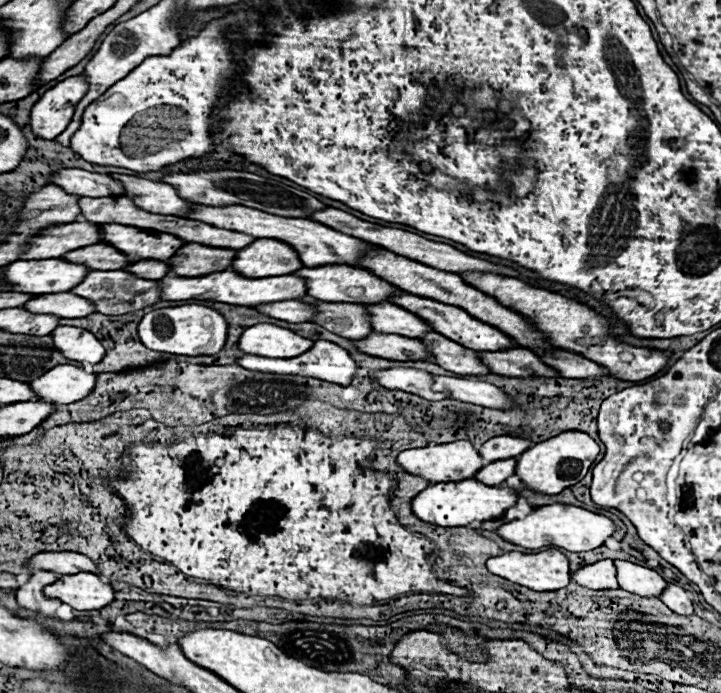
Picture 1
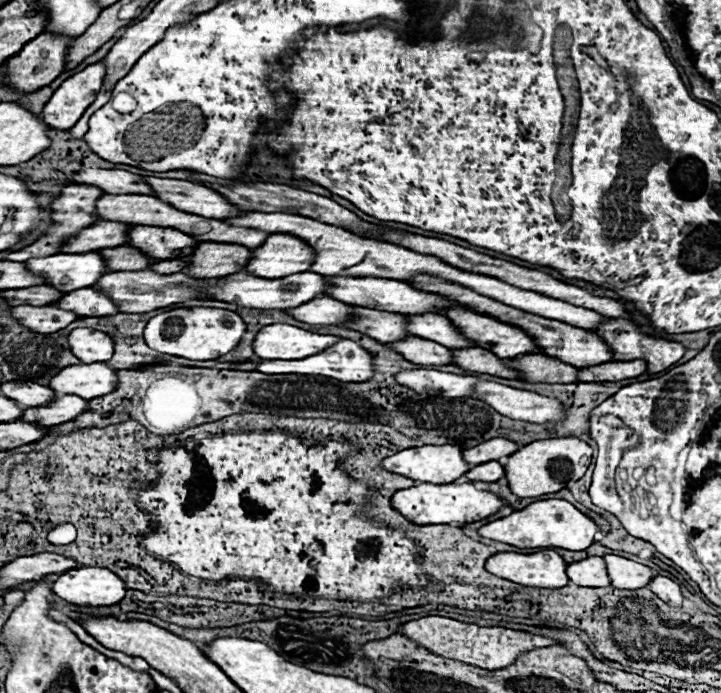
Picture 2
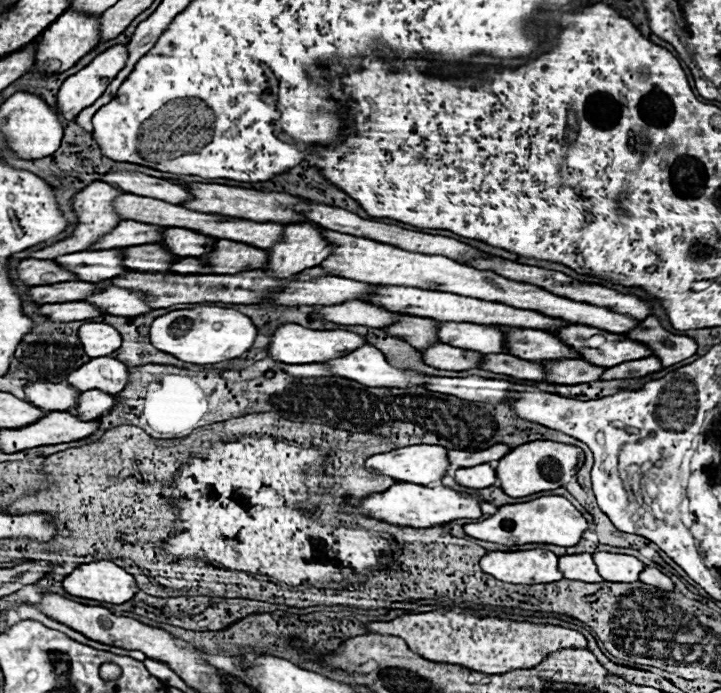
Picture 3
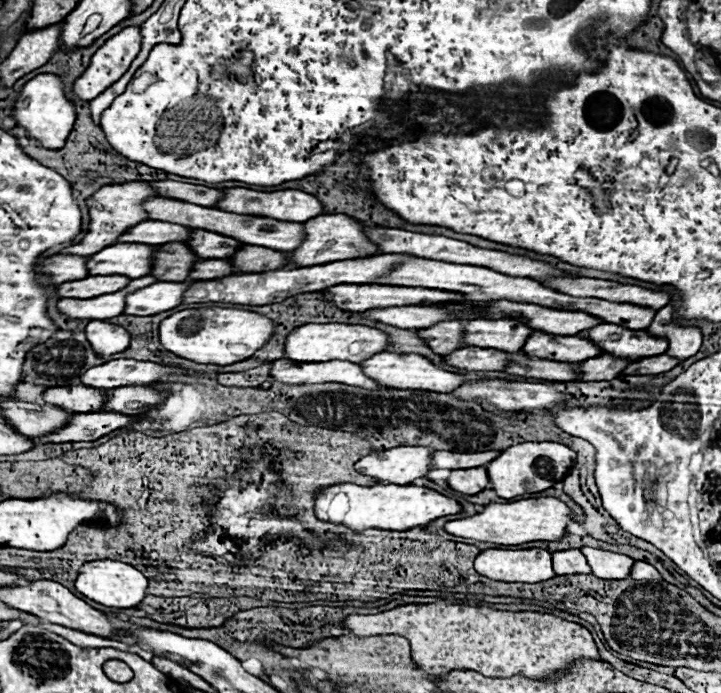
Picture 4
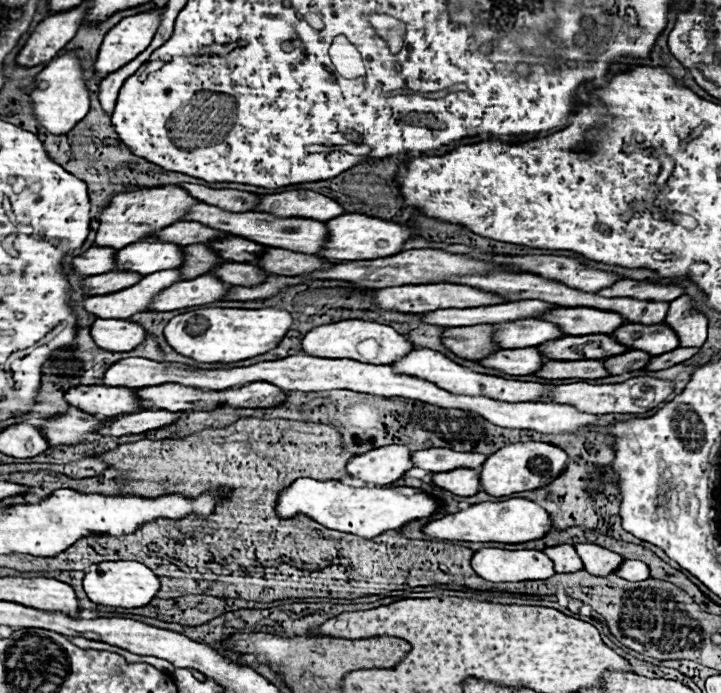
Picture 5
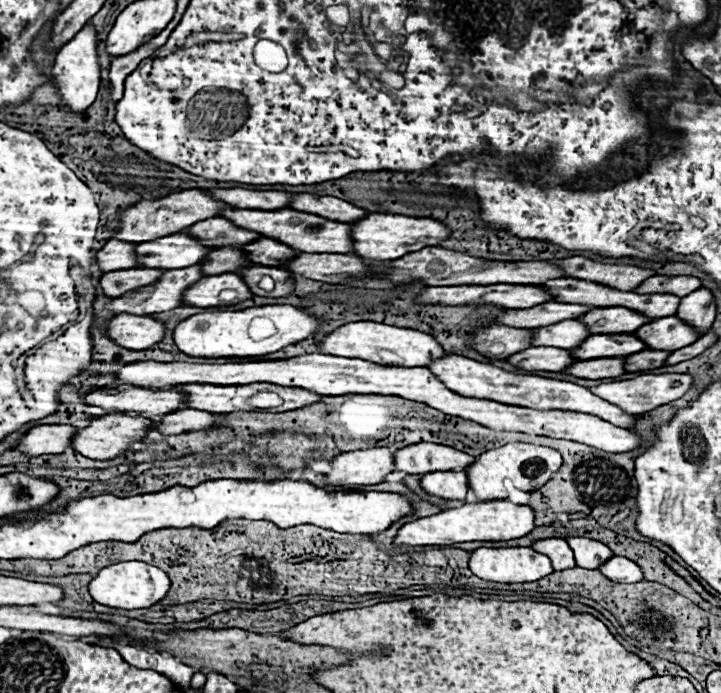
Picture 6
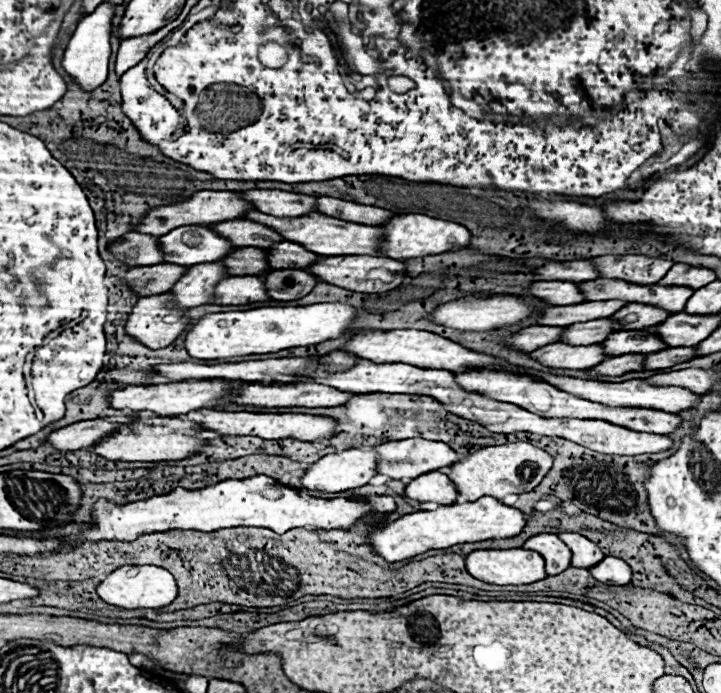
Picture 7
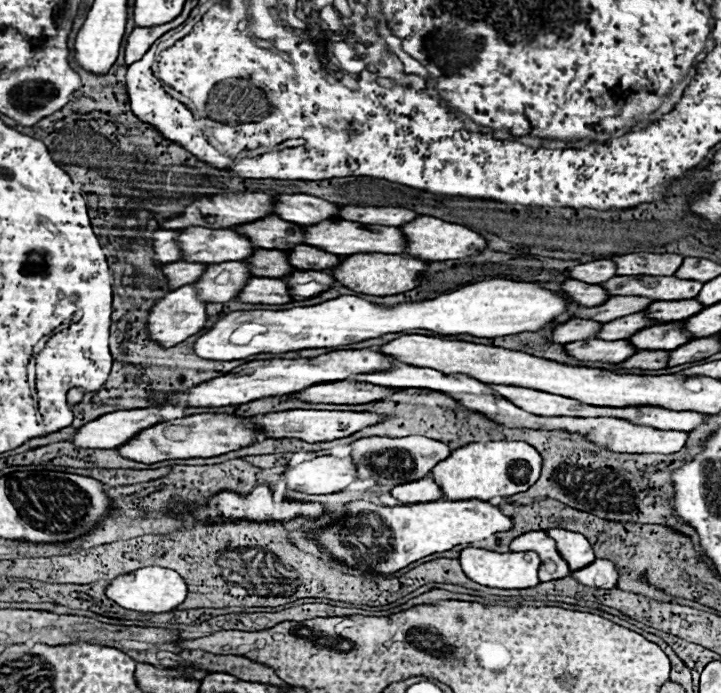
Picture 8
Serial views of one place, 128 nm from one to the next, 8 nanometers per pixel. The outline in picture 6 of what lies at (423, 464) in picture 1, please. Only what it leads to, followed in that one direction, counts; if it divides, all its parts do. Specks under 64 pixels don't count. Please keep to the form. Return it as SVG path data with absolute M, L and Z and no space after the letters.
M366 448L334 456L330 472L324 476L330 486L370 486L384 482L392 468L390 448Z

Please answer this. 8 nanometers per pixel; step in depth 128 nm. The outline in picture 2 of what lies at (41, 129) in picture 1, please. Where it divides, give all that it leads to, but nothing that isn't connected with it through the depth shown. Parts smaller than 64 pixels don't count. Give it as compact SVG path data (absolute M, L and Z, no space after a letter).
M100 60L64 80L42 110L44 122L56 130L70 130L78 122L82 112L96 100L104 76L106 66Z

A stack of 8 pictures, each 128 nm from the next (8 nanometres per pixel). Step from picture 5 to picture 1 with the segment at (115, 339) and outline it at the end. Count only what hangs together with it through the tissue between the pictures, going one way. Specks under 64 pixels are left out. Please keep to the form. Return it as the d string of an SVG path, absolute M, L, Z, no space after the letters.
M60 326L54 330L52 336L54 336L56 348L70 360L98 364L106 354L100 340L92 332L86 332L82 328Z

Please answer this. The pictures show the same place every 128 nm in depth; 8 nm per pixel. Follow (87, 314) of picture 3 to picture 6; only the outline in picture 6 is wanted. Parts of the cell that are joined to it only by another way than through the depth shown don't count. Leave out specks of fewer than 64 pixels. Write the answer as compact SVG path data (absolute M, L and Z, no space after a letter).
M188 266L178 270L168 270L166 276L162 276L158 282L150 284L150 288L140 288L136 292L126 292L120 298L112 298L108 302L110 310L122 314L156 314L156 312L168 312L178 306L182 306L182 292L194 284L194 280L200 280L202 268Z

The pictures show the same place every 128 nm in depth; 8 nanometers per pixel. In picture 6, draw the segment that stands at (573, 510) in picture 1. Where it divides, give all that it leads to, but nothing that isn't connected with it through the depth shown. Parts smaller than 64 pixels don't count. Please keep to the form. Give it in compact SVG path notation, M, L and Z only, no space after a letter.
M490 500L490 502L462 504L460 508L442 510L434 516L408 522L398 530L392 544L396 548L406 548L406 546L450 546L460 542L500 542L522 538L532 528L534 528L534 512L530 506L512 504L508 500Z

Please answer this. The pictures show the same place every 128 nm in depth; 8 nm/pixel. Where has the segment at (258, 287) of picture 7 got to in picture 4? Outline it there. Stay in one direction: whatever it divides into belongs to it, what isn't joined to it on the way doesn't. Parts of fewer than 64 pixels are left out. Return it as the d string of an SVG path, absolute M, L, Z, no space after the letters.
M156 282L126 298L124 314L152 316L182 304L182 296L192 282Z

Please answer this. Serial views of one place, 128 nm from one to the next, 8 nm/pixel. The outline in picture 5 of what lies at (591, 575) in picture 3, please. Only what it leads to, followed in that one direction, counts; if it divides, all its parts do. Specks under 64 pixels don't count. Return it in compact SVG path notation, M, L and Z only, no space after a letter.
M558 544L558 546L548 546L542 550L552 562L554 562L554 570L558 574L566 574L566 572L578 572L584 570L580 556L576 554L574 546L570 544Z

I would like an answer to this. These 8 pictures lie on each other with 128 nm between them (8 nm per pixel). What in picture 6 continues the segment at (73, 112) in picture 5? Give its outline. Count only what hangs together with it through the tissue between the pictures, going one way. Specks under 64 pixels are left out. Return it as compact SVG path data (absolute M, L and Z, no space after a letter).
M86 24L68 44L64 44L52 68L52 82L56 84L64 104L72 112L84 112L96 98L100 88L100 62L98 62L98 38L92 24Z

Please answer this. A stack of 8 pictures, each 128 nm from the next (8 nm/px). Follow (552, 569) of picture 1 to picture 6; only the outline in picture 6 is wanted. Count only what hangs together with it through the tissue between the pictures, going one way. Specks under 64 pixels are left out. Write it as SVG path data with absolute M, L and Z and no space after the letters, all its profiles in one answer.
M478 548L470 556L470 570L482 580L524 584L550 576L548 556L532 548Z

